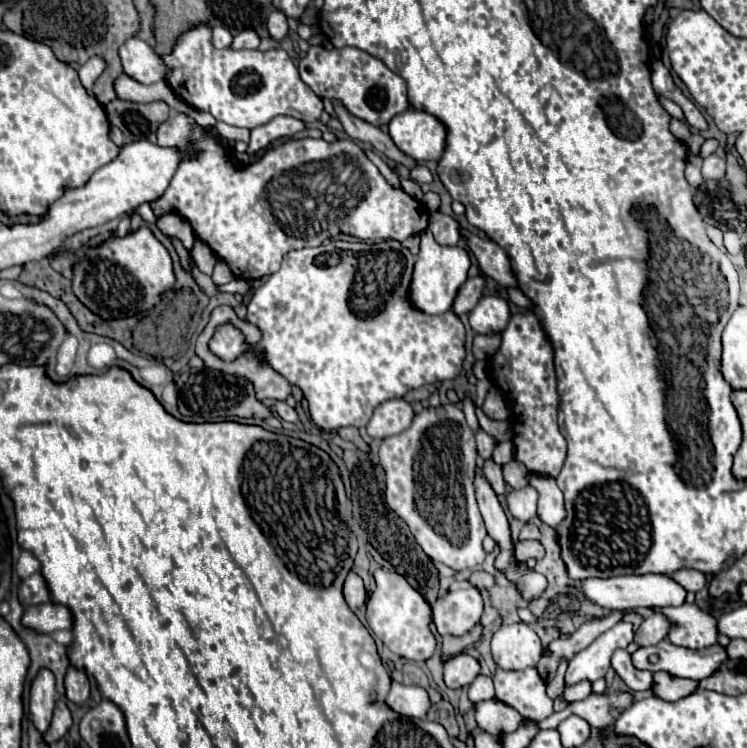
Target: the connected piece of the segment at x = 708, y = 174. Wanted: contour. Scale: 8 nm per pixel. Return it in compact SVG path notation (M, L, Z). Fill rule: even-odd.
M710 154L708 158L704 158L702 176L704 176L704 180L720 182L722 178L726 178L726 160L716 154Z

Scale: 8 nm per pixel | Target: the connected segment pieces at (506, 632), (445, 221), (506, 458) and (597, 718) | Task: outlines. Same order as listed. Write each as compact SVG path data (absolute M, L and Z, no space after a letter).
M524 622L500 626L492 636L492 656L502 670L530 668L542 656L538 634Z
M432 212L430 214L428 230L434 234L434 240L440 246L456 246L462 240L460 230L458 230L458 222L454 218L444 216L444 214L438 214L438 212Z
M512 440L510 442L502 442L502 444L496 444L494 448L494 454L492 454L492 460L500 466L508 464L510 460L514 460L514 444Z
M618 692L618 694L612 694L612 696L590 694L586 700L582 700L582 702L570 702L564 710L554 712L550 718L534 722L534 724L540 730L556 728L562 720L566 720L572 714L576 714L576 716L584 718L590 726L602 728L602 726L608 726L610 722L614 722L618 718L618 714L624 708L628 708L630 704L632 704L632 696L626 694L626 692Z

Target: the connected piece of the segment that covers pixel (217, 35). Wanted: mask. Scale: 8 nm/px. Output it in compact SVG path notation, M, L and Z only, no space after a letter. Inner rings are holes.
M216 26L216 28L212 30L212 44L214 44L216 48L228 48L230 42L232 42L232 34L230 34L226 28Z

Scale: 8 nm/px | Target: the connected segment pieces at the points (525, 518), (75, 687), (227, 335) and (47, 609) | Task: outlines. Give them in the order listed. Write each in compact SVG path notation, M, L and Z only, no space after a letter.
M526 486L524 490L512 490L504 494L504 502L508 512L520 520L520 522L530 522L532 518L536 518L536 490L532 486Z
M68 668L68 674L66 674L66 698L80 704L80 702L86 702L90 696L90 682L88 682L88 676L80 670L74 670L74 668Z
M224 324L220 326L210 342L210 350L220 356L222 360L234 360L238 354L242 354L248 346L244 344L244 336L240 332L234 332L232 326Z
M46 602L38 606L28 606L22 616L22 626L38 634L50 634L54 630L68 630L72 626L72 616L66 606Z

